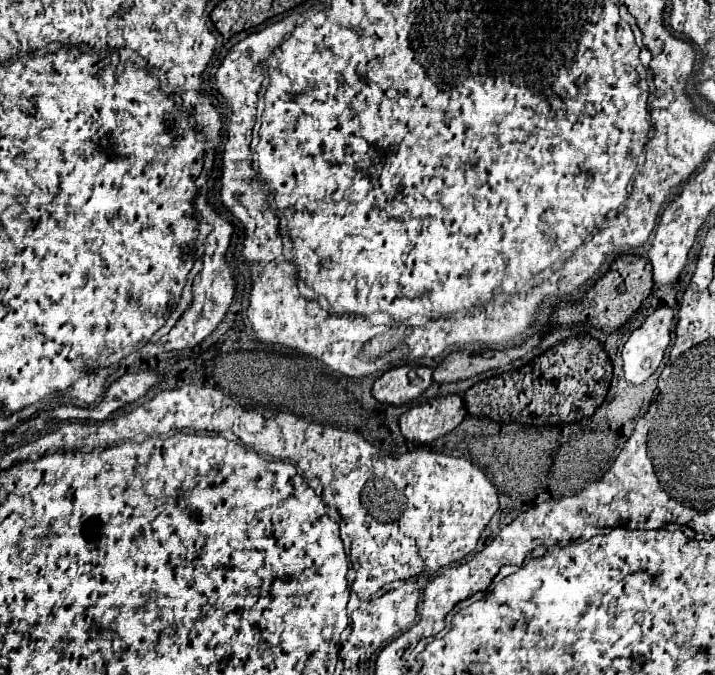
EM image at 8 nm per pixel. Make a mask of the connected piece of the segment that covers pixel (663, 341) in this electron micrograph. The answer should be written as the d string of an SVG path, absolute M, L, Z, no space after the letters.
M662 307L646 317L644 325L628 337L622 349L626 381L642 385L658 369L664 351L670 345L672 327L674 311L670 307Z

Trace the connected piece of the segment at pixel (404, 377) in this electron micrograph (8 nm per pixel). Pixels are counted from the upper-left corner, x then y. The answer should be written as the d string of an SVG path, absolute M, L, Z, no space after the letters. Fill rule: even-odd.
M396 367L386 371L374 383L374 397L388 405L406 405L416 401L432 385L432 369L428 367Z

